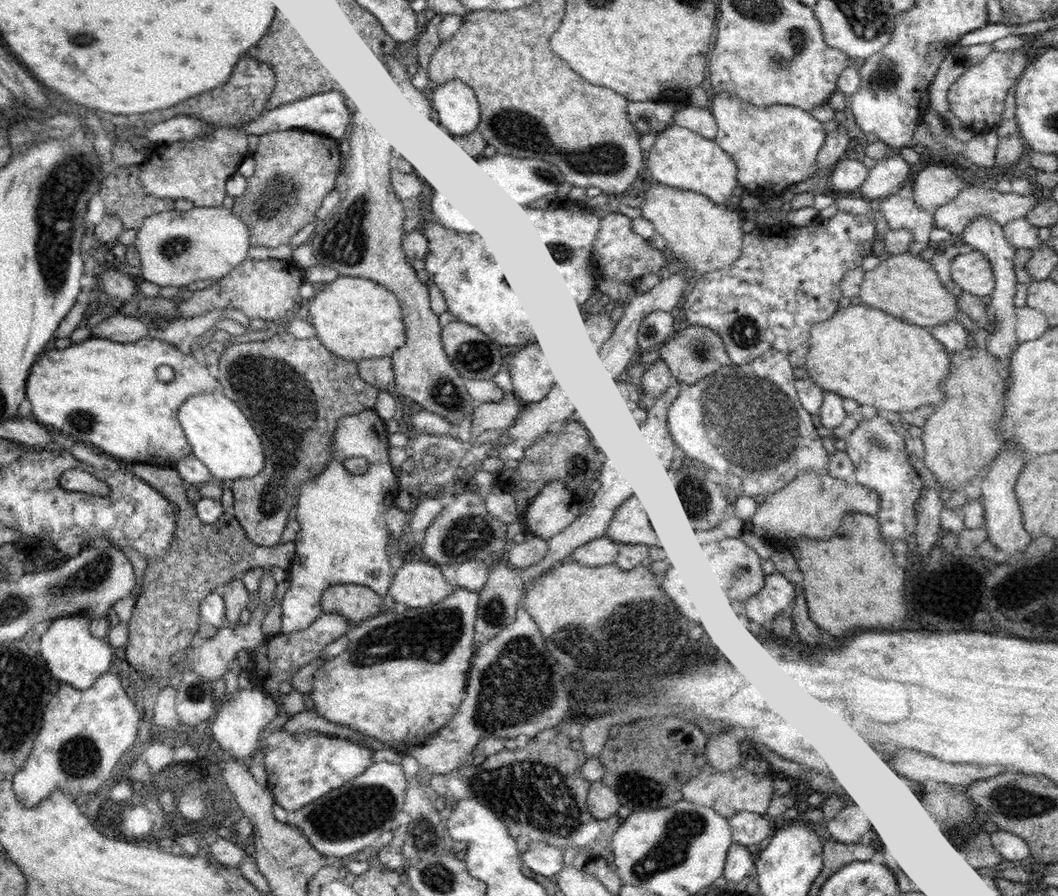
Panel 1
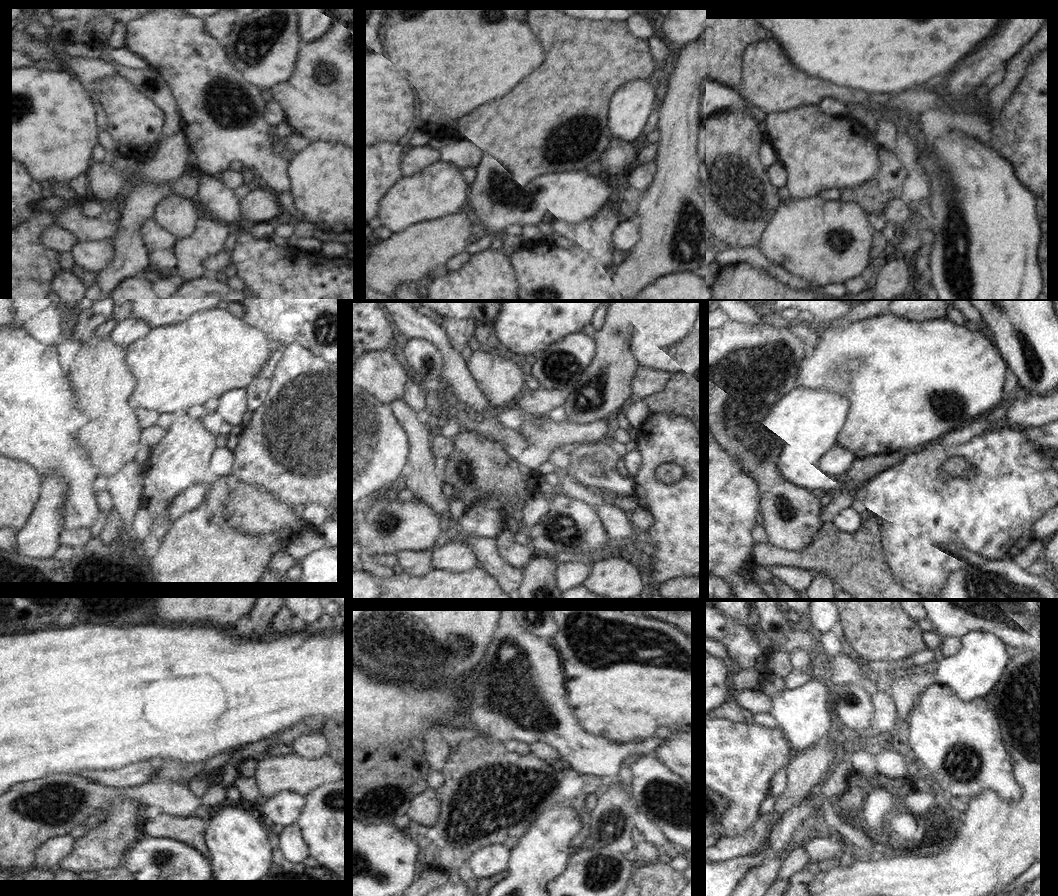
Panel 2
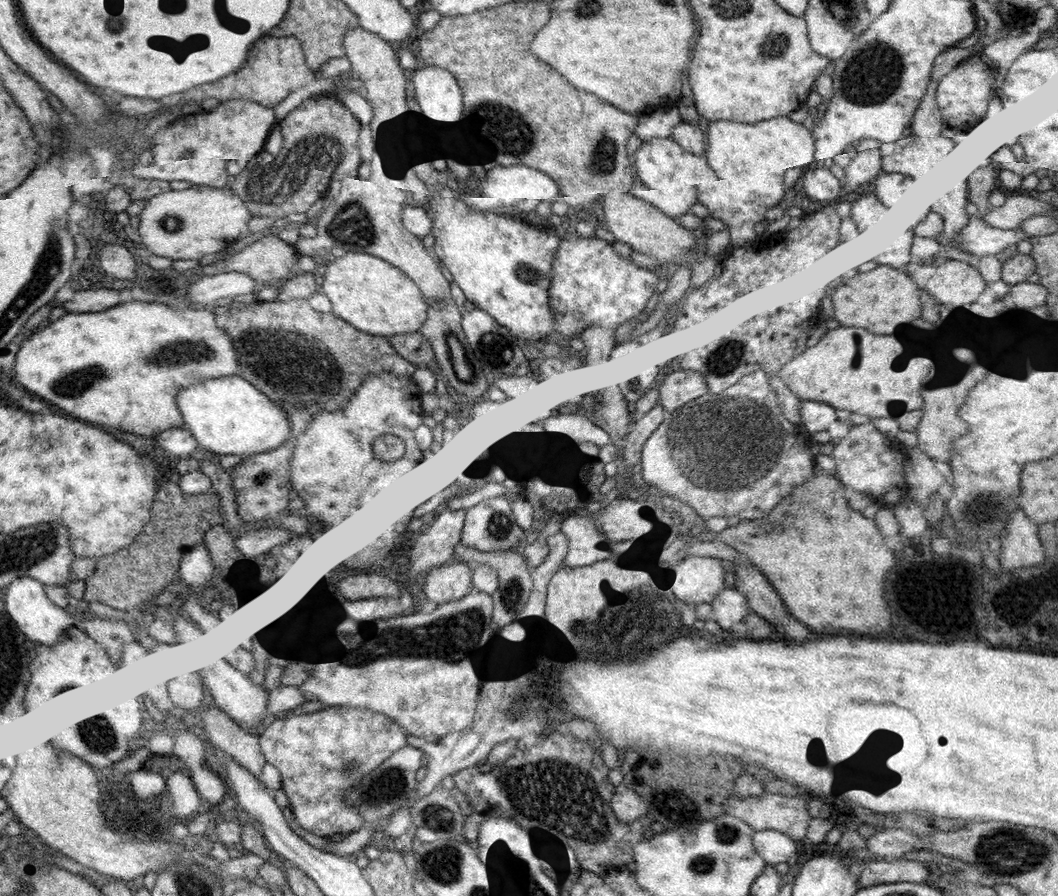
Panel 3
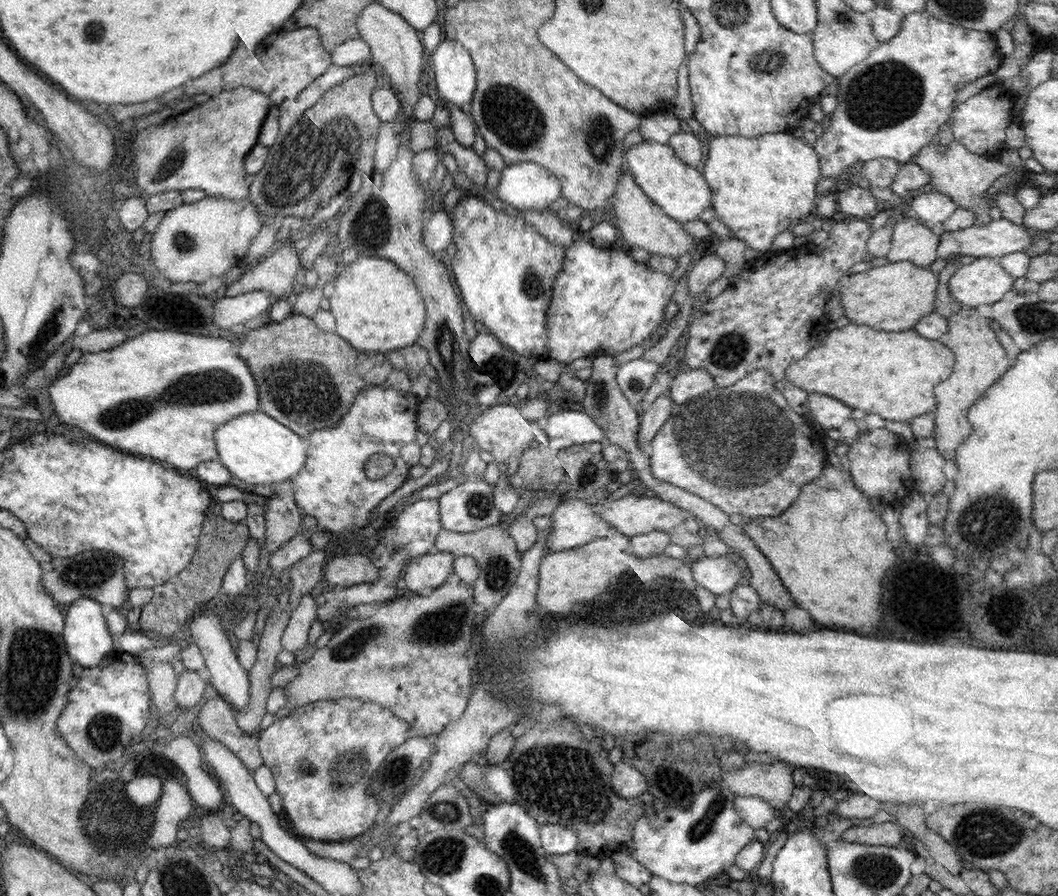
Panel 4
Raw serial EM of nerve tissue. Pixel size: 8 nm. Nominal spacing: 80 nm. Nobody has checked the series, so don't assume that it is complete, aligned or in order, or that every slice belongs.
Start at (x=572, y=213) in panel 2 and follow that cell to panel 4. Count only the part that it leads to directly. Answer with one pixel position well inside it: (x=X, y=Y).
(x=527, y=187)

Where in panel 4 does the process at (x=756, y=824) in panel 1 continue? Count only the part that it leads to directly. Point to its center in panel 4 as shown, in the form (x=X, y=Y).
(x=753, y=812)

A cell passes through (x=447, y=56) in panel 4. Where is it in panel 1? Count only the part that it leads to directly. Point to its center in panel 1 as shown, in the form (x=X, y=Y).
(x=456, y=105)

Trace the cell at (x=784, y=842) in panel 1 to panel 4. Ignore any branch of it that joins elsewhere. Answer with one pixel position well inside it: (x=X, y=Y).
(x=798, y=874)

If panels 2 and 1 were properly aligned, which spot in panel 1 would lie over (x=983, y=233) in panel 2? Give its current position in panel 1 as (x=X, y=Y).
(x=24, y=248)

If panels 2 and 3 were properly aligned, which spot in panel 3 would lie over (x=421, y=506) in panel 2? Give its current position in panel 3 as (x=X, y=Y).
(x=622, y=503)

